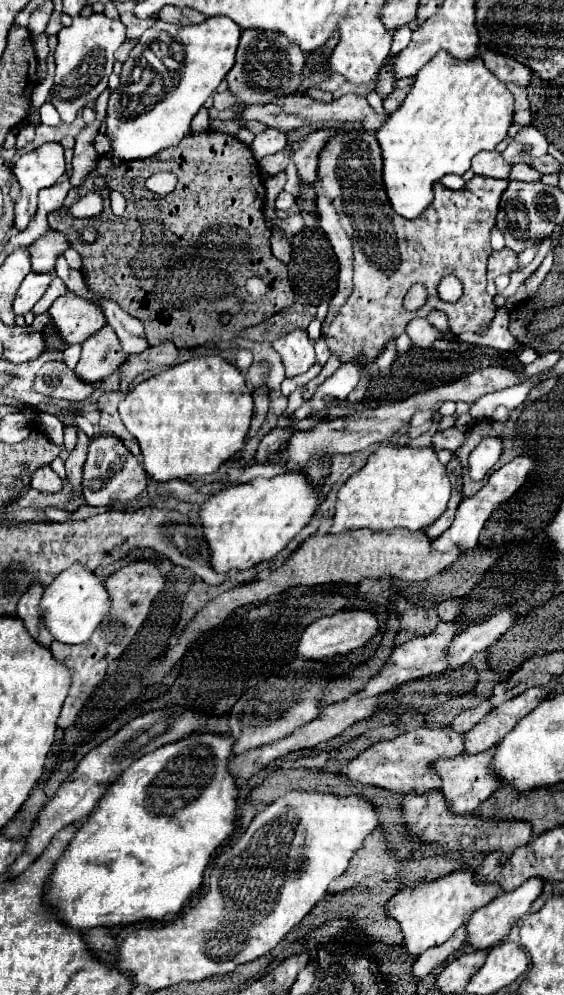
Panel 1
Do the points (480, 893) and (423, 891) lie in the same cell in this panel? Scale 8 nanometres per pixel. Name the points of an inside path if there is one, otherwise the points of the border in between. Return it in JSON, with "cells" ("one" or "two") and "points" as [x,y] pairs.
{"cells":"one","points":[[468,888]]}

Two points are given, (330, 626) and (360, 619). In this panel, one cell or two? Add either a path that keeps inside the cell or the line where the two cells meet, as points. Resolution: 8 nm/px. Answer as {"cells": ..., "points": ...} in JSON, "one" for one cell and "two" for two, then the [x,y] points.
{"cells":"one","points":[[344,616]]}

